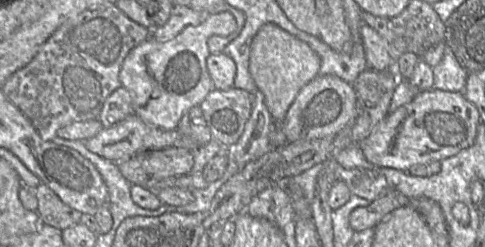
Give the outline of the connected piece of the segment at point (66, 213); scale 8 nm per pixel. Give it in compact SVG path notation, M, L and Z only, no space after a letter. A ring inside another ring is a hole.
M44 183L34 192L38 200L37 213L45 224L64 230L80 223L82 213L66 205Z

